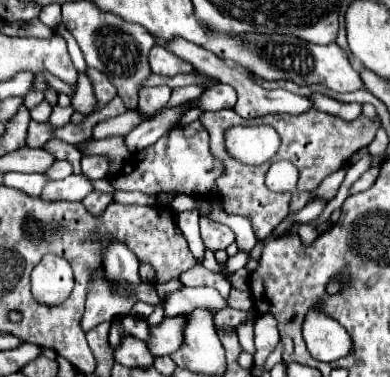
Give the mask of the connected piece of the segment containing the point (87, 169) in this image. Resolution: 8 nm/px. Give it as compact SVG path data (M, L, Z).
M86 155L82 157L82 173L90 179L104 179L110 169L110 159L106 155Z

